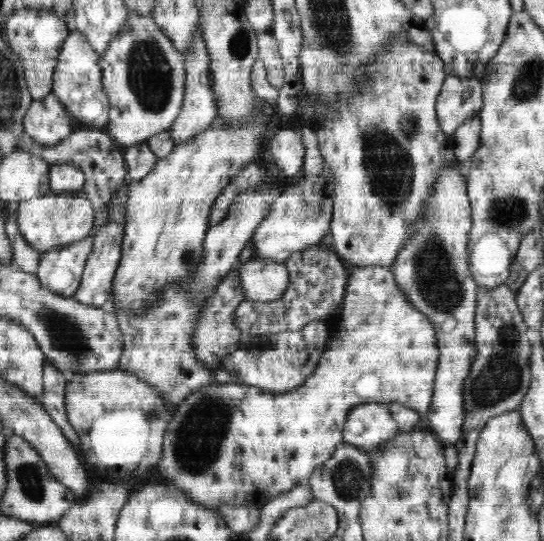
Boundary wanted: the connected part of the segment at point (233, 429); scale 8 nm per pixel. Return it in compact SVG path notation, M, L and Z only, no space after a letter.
M382 265L357 267L349 276L347 284L342 302L341 320L335 327L336 333L328 340L326 350L322 353L316 370L312 372L312 376L308 376L302 386L296 386L290 392L270 393L256 386L236 383L215 383L214 385L210 384L210 386L202 386L200 390L188 394L176 406L176 412L174 412L166 432L164 432L163 456L153 471L154 478L160 478L162 484L166 482L166 486L182 488L184 493L186 493L186 498L192 499L195 504L200 504L205 508L212 508L218 511L222 504L230 503L231 506L252 506L260 510L276 495L292 490L296 486L309 485L310 476L314 474L318 466L324 464L326 460L330 460L332 454L336 451L336 447L343 443L343 426L345 425L347 414L357 404L365 402L400 403L406 408L415 410L420 416L426 416L433 398L434 378L436 368L438 368L438 358L440 358L440 351L438 351L438 344L436 344L436 331L434 331L430 319L408 301L404 291L398 289L394 273Z

